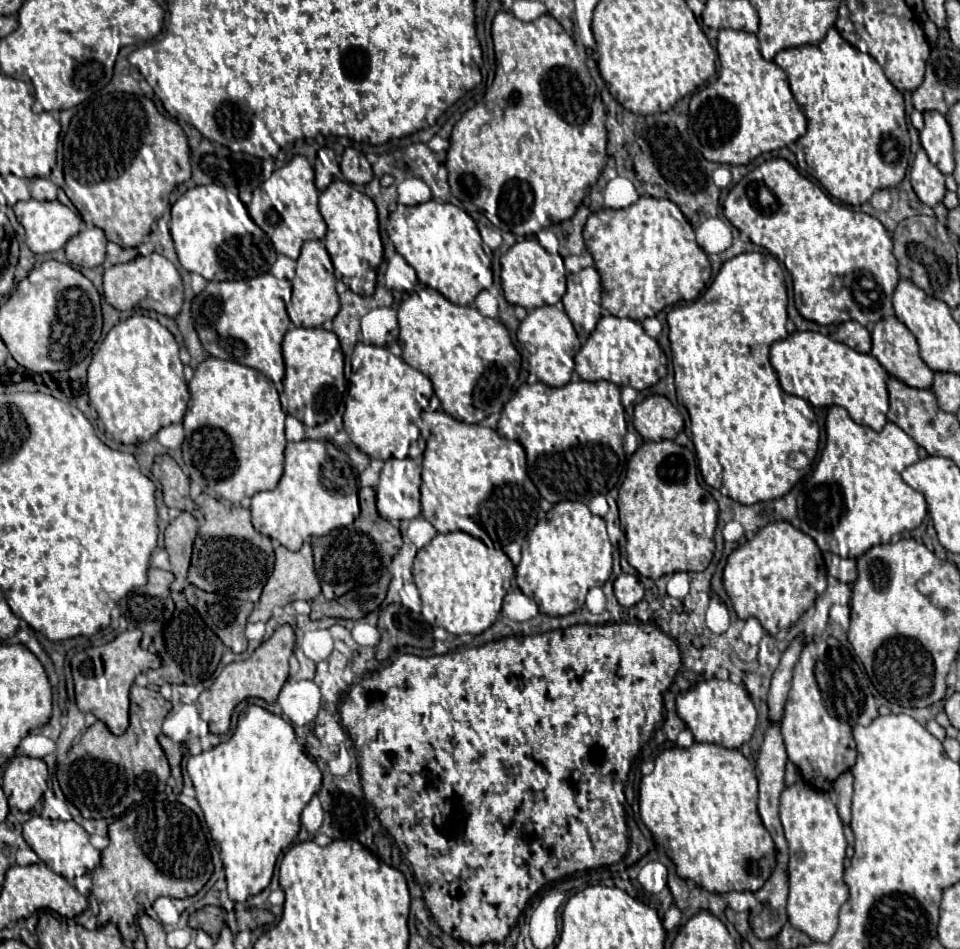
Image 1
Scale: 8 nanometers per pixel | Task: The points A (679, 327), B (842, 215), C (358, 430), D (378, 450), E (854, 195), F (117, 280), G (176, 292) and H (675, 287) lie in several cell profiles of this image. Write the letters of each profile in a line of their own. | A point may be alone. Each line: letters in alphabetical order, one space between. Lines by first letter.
A
B
C D
E
F G
H

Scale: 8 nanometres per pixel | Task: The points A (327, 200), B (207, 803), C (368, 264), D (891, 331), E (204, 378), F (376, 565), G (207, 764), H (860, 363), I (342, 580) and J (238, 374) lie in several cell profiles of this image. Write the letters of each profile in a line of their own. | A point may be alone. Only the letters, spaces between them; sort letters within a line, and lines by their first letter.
A C
B G
D
E J
F I
H

